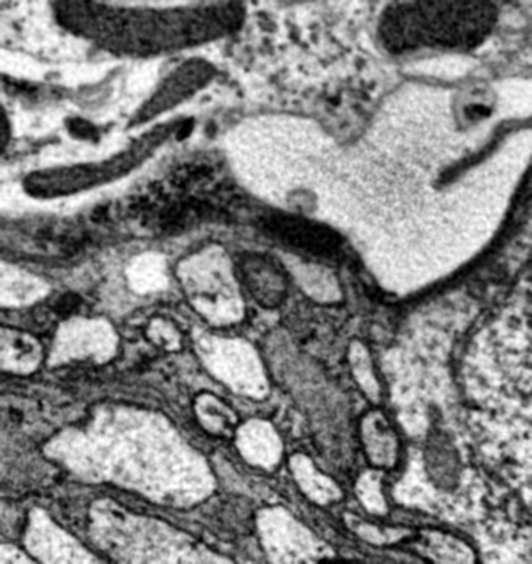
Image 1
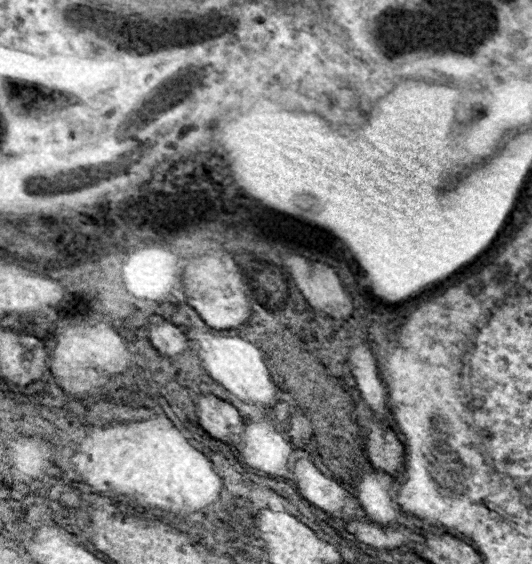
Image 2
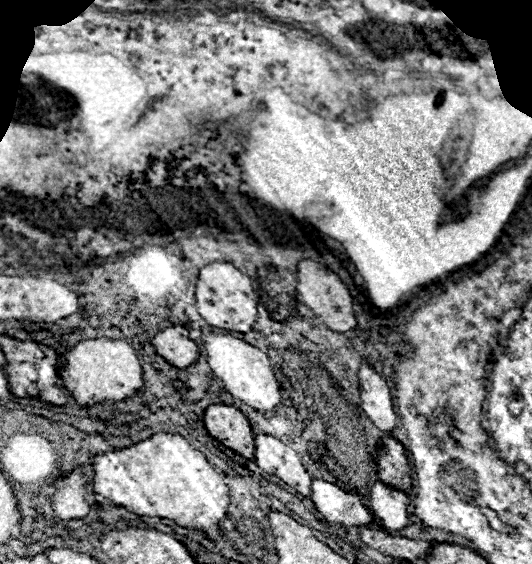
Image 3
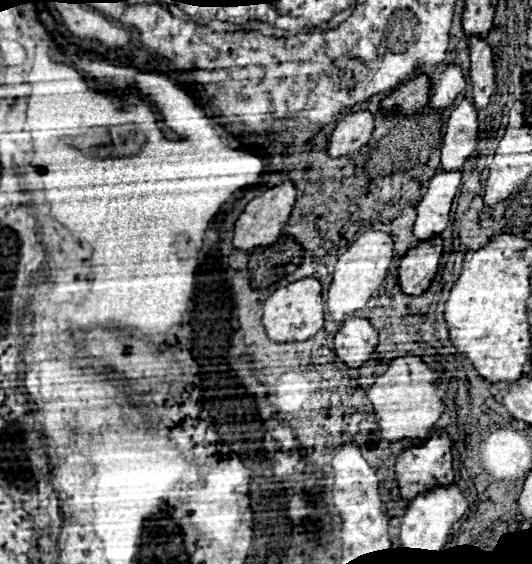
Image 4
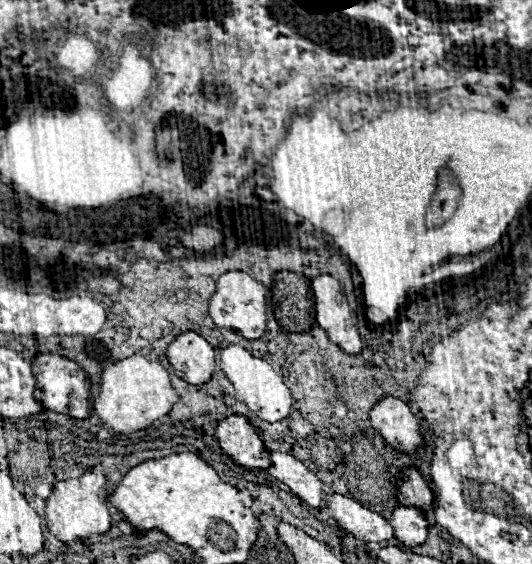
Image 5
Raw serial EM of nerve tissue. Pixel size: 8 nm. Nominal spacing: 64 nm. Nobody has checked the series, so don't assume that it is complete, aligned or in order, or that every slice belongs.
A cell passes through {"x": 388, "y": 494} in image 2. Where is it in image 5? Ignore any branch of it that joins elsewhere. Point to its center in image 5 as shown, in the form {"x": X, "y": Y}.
{"x": 410, "y": 526}

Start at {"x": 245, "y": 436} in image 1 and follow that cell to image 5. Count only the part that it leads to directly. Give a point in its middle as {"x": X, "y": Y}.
{"x": 286, "y": 467}

